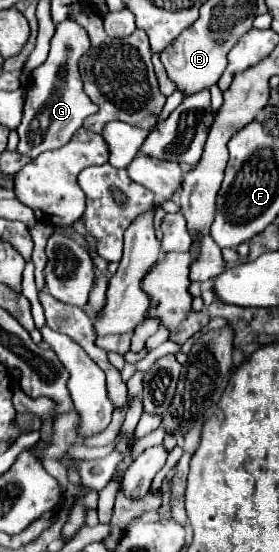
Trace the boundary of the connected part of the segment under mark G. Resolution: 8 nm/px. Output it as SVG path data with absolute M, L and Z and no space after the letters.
M64 20L56 26L56 34L50 42L50 54L44 64L40 64L30 74L30 86L26 88L26 104L22 124L18 126L18 152L30 158L40 156L46 150L56 150L70 142L74 132L82 126L84 118L98 112L98 106L82 90L82 80L78 72L80 56L90 48L90 40L84 28Z

